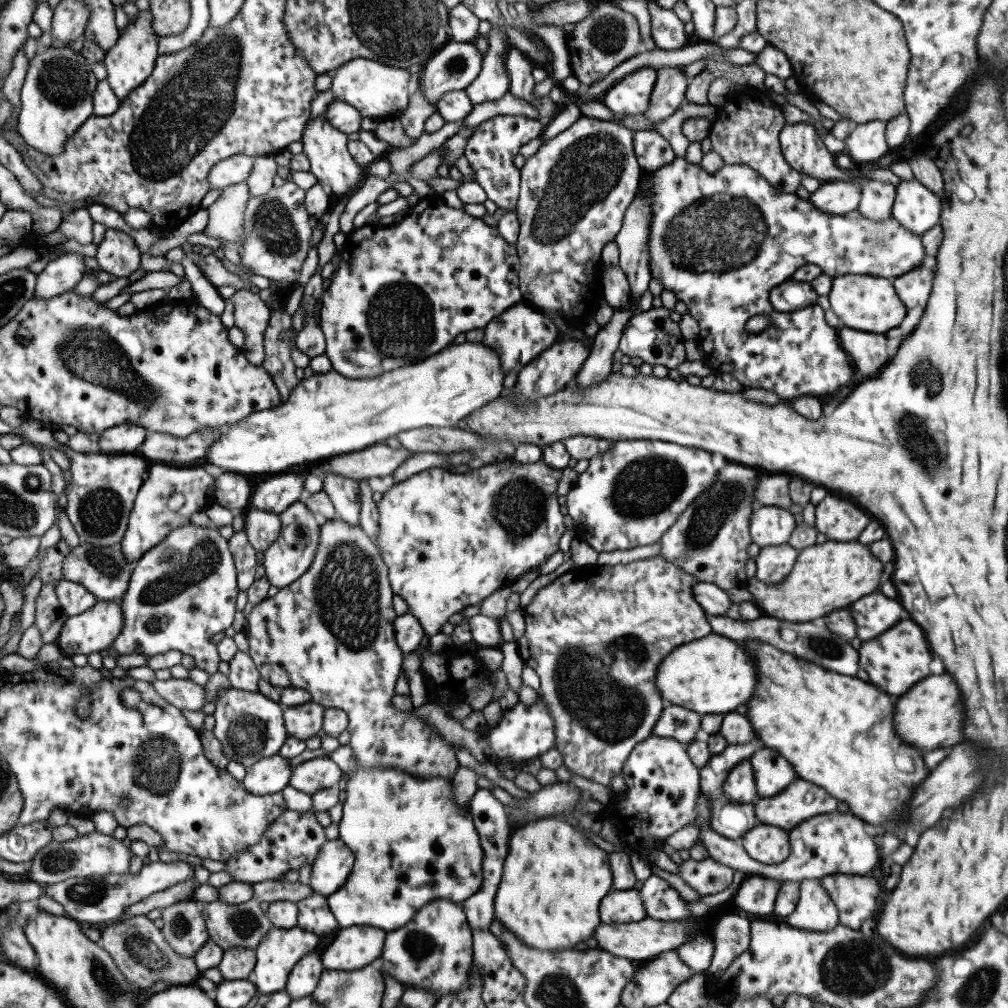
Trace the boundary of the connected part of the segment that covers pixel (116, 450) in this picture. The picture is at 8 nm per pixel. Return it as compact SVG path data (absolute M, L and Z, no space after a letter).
M123 423L101 432L95 450L104 454L132 454L148 433L141 425Z

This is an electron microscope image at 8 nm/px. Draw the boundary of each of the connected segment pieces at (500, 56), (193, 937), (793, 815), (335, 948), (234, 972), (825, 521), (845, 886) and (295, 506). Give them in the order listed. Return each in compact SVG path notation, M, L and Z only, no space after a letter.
M491 24L485 35L488 48L482 56L480 72L476 78L464 88L471 104L481 104L501 98L509 90L508 75L505 71L505 53L510 50L504 28L499 24Z
M188 899L161 909L161 928L158 929L178 956L193 959L197 949L208 939L201 905L201 901Z
M794 775L791 779L791 783L789 783L783 791L776 795L757 798L753 801L753 812L758 824L776 826L785 832L789 832L791 828L801 821L807 820L815 815L835 811L836 806L837 800L827 793L827 791L823 790L823 788Z
M366 926L338 928L333 940L320 951L320 960L326 970L355 971L380 959L386 933Z
M231 947L223 951L216 968L224 980L244 980L251 977L255 960L254 949Z
M828 494L815 507L814 527L825 534L827 541L856 541L859 533L871 521L869 515L852 501Z
M837 873L820 878L821 887L837 908L839 924L857 930L877 910L879 884L864 875Z
M297 500L285 508L278 515L278 518L281 532L277 535L277 539L263 552L262 565L264 577L269 581L269 586L280 589L289 586L309 568L317 551L320 525L301 500Z

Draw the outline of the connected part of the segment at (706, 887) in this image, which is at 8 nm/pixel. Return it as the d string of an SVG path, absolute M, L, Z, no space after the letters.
M708 856L698 861L682 860L677 865L676 875L702 897L725 890L731 883L733 872L729 865L725 866Z

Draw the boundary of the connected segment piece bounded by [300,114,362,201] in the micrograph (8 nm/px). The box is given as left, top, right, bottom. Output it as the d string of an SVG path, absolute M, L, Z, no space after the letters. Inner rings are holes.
M323 114L317 115L314 119L309 119L304 125L302 138L300 142L303 145L303 154L305 154L309 162L309 172L315 176L316 180L325 184L329 188L332 201L341 196L346 196L358 188L362 182L361 168L347 153L346 135L338 132L329 124L329 120L325 120Z

